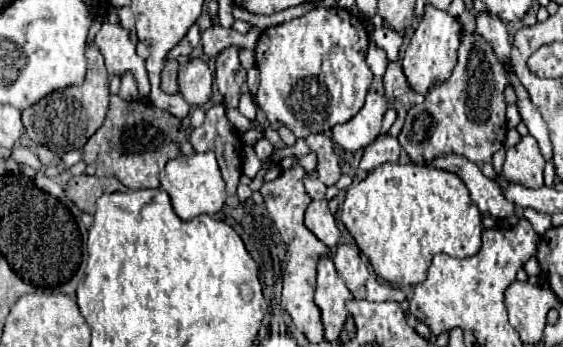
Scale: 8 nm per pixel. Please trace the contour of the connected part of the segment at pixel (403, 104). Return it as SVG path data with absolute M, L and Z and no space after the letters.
M388 62L386 74L384 74L384 90L386 90L386 98L392 102L394 110L398 112L396 122L390 128L390 136L398 136L406 118L406 112L418 102L423 102L425 96L419 94L410 88L402 66L398 62Z

